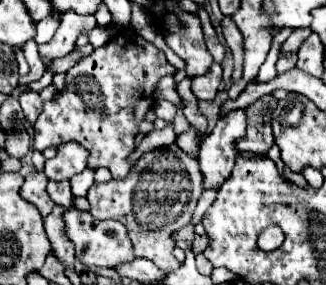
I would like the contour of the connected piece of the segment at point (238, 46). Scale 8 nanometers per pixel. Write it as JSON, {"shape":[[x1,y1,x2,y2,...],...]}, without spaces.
{"shape":[[223,16,223,20,221,20,221,30,223,30,223,36,225,36,227,46,231,48,233,56,235,56,233,80,239,80,239,78,241,78,241,72,243,72,243,36,241,36,241,32,235,28,235,22,233,22,231,16]]}

